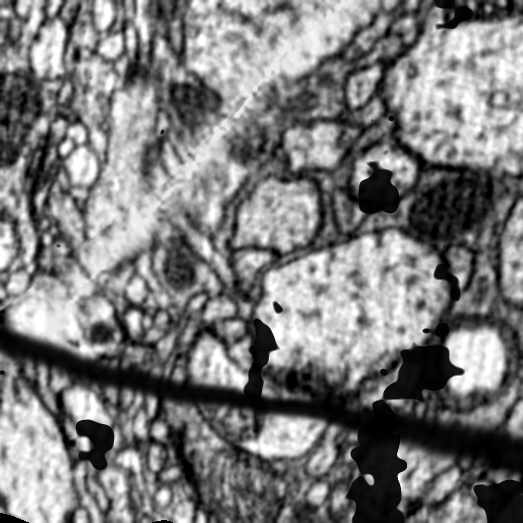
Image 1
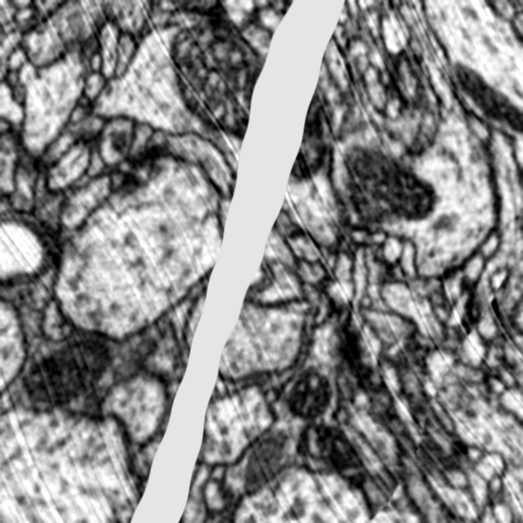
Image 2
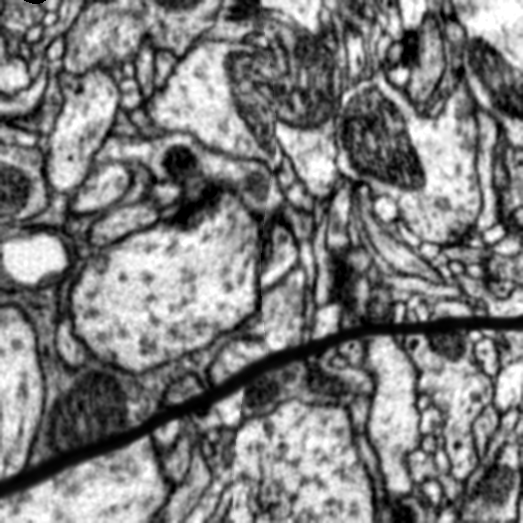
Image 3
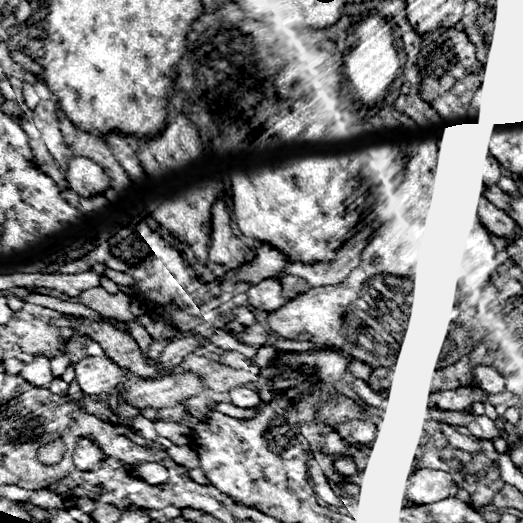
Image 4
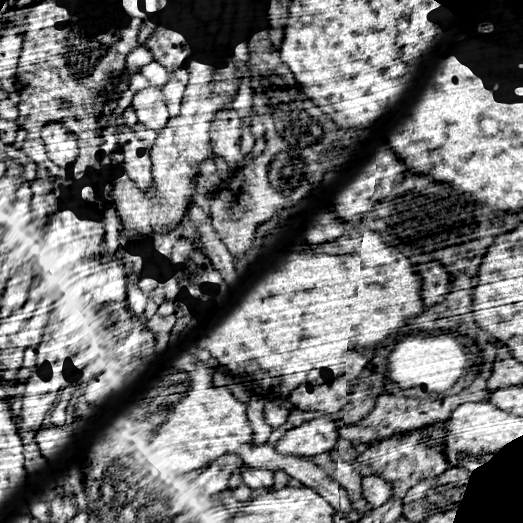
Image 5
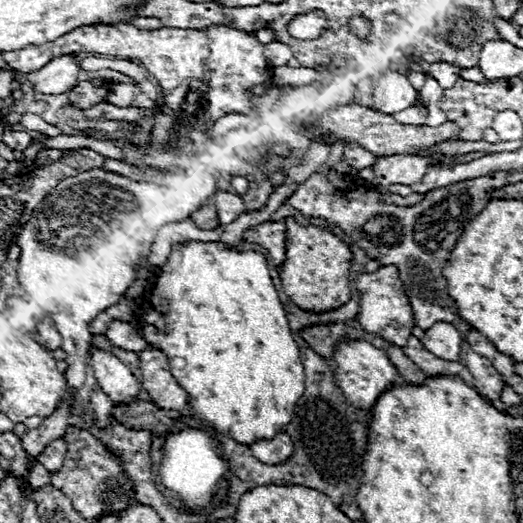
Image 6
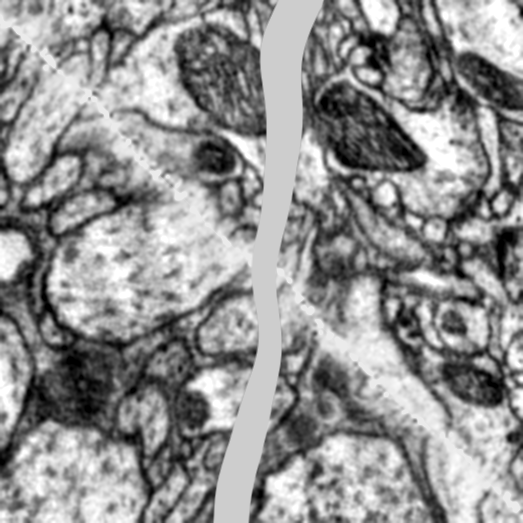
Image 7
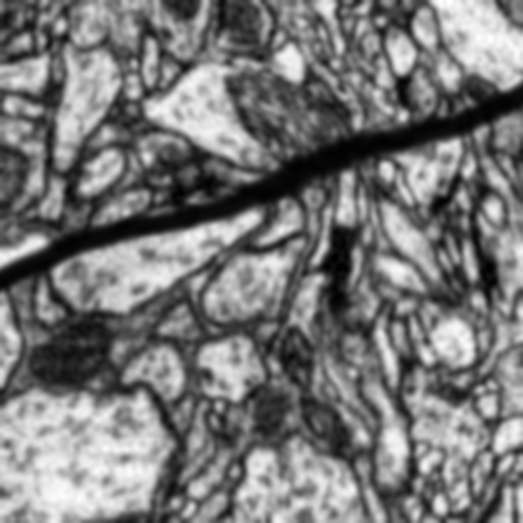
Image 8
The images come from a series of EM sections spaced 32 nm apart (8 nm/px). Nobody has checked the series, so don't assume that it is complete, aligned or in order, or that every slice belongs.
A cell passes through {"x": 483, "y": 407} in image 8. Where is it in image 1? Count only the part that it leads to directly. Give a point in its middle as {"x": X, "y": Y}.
{"x": 59, "y": 124}

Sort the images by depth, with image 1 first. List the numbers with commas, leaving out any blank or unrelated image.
1, 5, 6, 4, 2, 8, 3, 7

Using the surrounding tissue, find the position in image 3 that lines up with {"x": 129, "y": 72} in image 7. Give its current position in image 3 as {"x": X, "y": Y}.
{"x": 174, "y": 95}

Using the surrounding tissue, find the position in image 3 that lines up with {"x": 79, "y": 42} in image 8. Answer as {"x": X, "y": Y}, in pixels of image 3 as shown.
{"x": 73, "y": 65}

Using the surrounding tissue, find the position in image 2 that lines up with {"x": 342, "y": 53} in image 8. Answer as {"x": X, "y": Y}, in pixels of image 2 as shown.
{"x": 344, "y": 23}

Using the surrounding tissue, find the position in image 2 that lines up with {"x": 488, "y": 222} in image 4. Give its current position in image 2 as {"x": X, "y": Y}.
{"x": 129, "y": 57}

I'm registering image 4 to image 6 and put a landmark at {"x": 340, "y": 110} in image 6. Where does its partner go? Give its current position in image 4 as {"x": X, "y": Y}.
{"x": 145, "y": 376}

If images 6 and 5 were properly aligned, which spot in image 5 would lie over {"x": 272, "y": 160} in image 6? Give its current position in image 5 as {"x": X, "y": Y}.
{"x": 191, "y": 265}

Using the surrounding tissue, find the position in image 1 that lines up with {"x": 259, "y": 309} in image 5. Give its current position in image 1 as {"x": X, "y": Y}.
{"x": 316, "y": 304}

